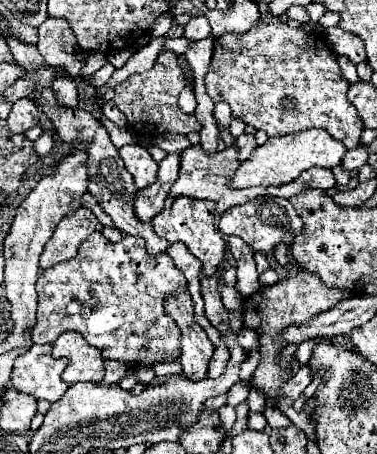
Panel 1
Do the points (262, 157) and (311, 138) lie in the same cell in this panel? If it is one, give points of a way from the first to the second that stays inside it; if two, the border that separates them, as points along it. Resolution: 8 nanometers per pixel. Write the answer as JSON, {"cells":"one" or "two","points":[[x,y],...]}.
{"cells":"one","points":[[286,153]]}

